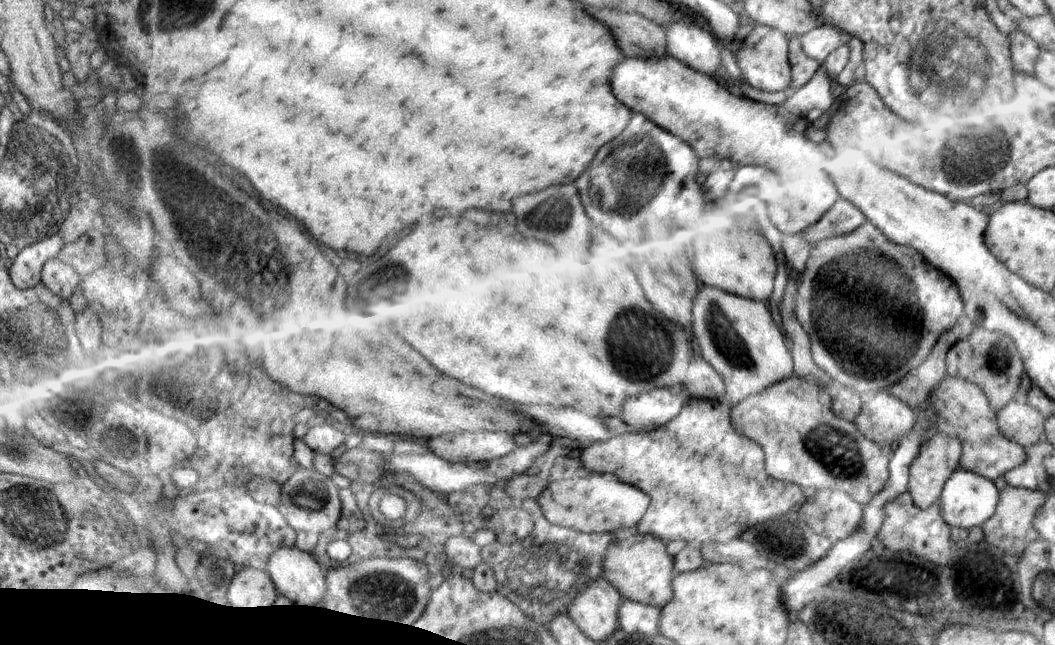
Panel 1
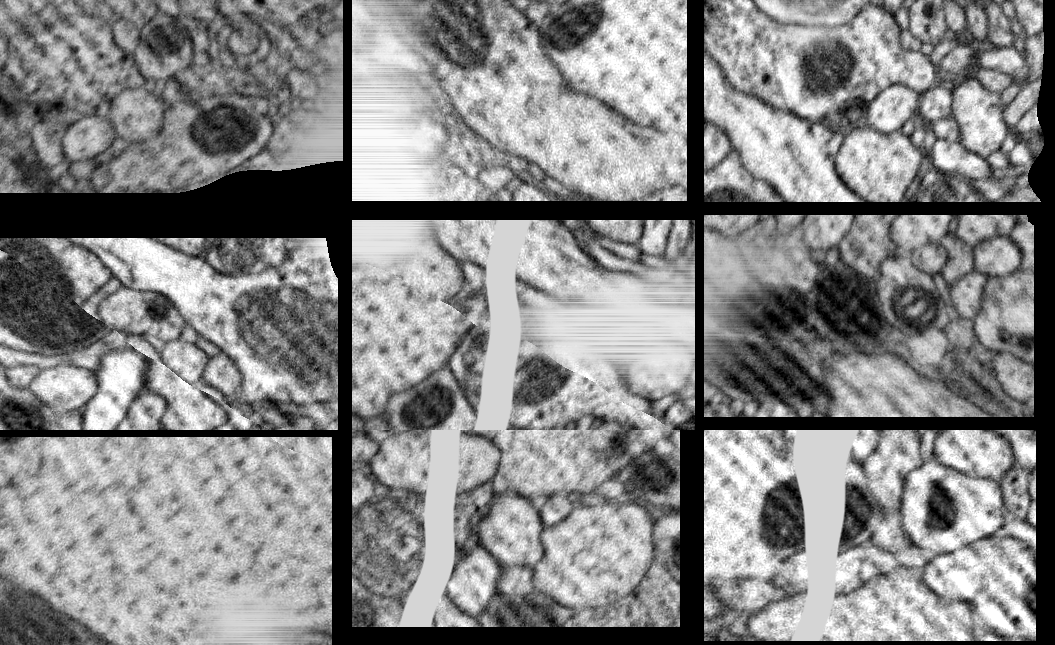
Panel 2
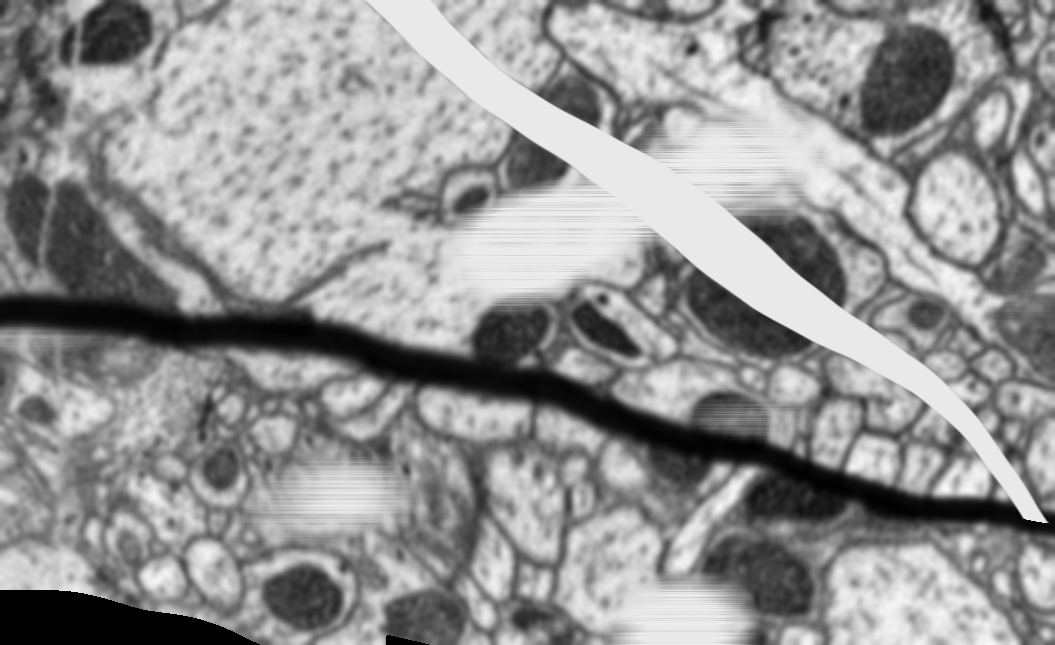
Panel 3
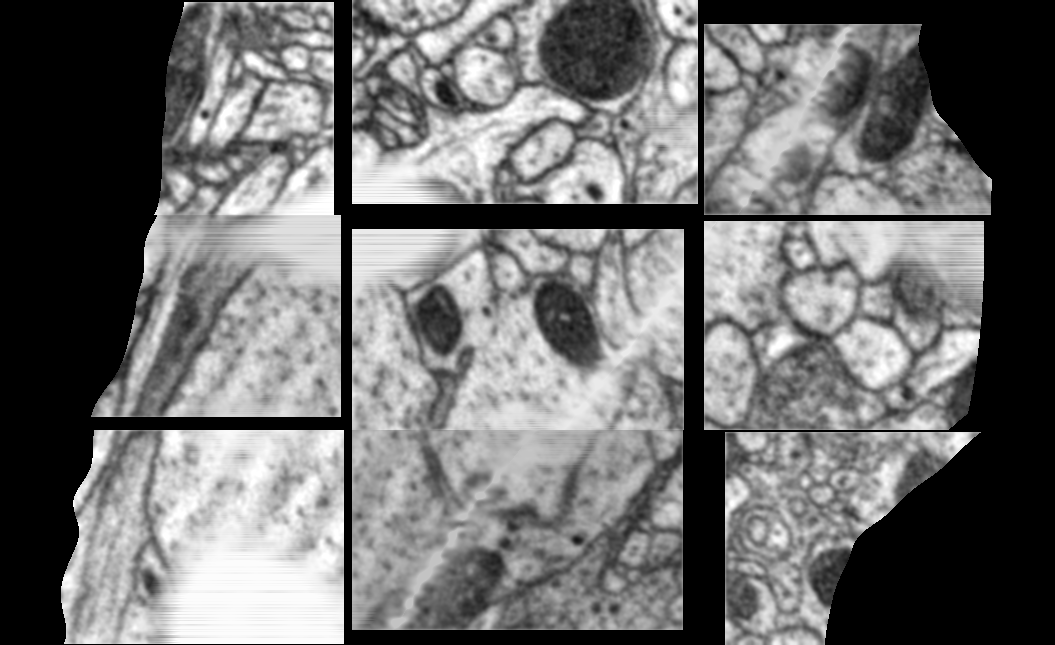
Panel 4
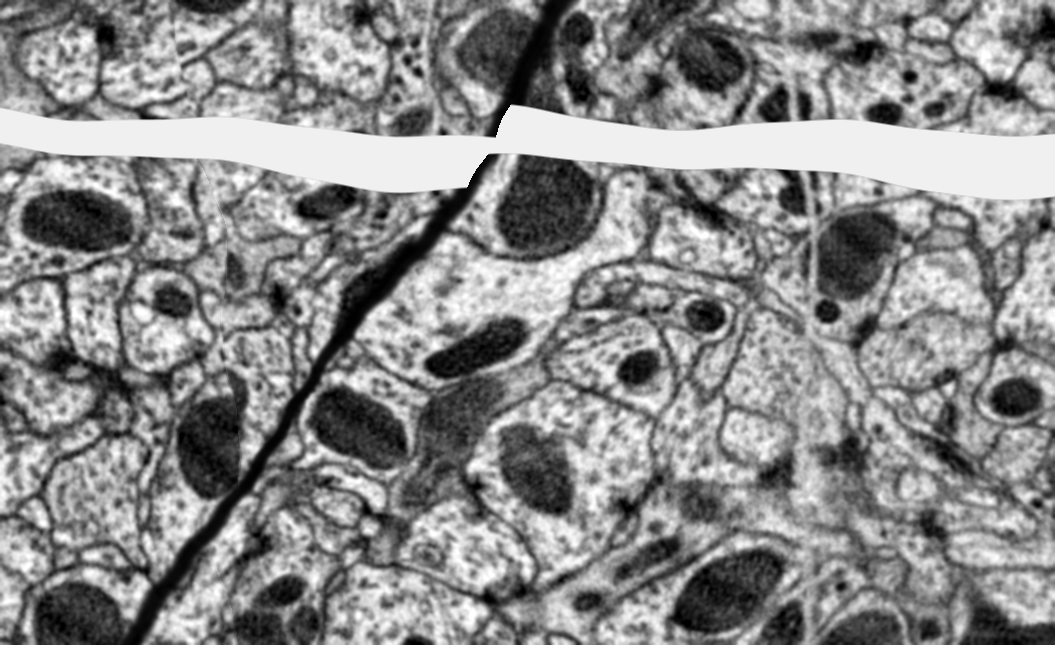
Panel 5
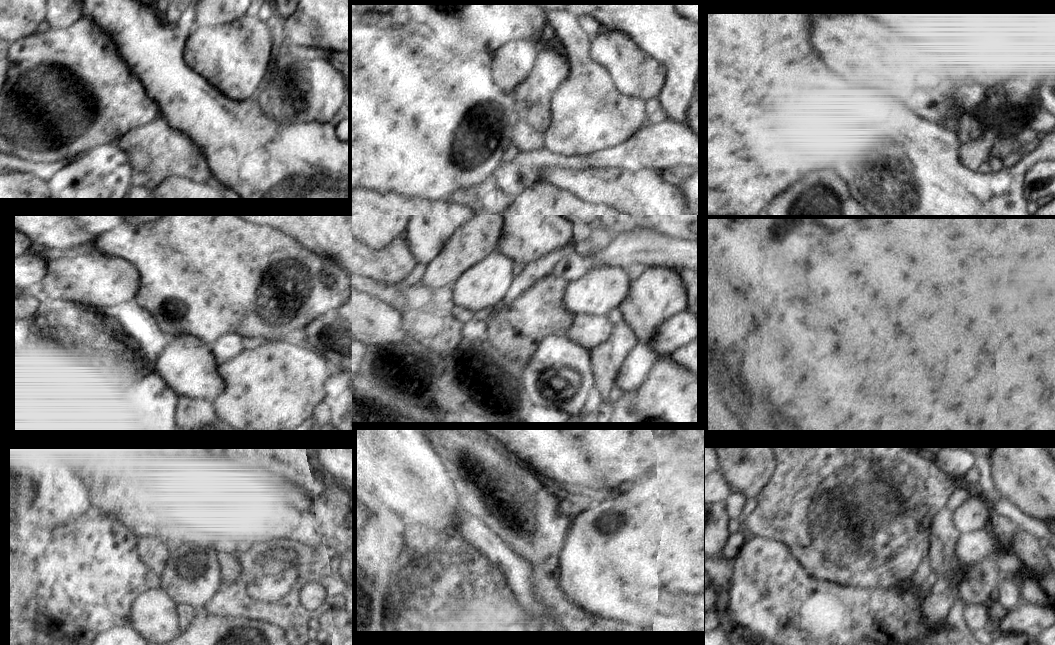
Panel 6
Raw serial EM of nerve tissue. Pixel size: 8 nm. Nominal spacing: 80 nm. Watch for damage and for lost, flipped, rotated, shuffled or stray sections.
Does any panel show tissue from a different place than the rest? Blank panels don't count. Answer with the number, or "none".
5

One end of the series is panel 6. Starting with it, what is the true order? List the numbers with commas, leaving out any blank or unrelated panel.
6, 4, 2, 1, 3

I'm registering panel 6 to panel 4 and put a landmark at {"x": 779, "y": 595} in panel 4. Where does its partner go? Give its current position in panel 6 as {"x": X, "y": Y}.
{"x": 208, "y": 599}

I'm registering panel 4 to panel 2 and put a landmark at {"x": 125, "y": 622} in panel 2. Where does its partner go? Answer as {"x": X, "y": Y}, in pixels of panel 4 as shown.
{"x": 388, "y": 547}

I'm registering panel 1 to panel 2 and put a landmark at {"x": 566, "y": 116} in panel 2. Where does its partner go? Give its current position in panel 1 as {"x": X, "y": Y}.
{"x": 372, "y": 361}

